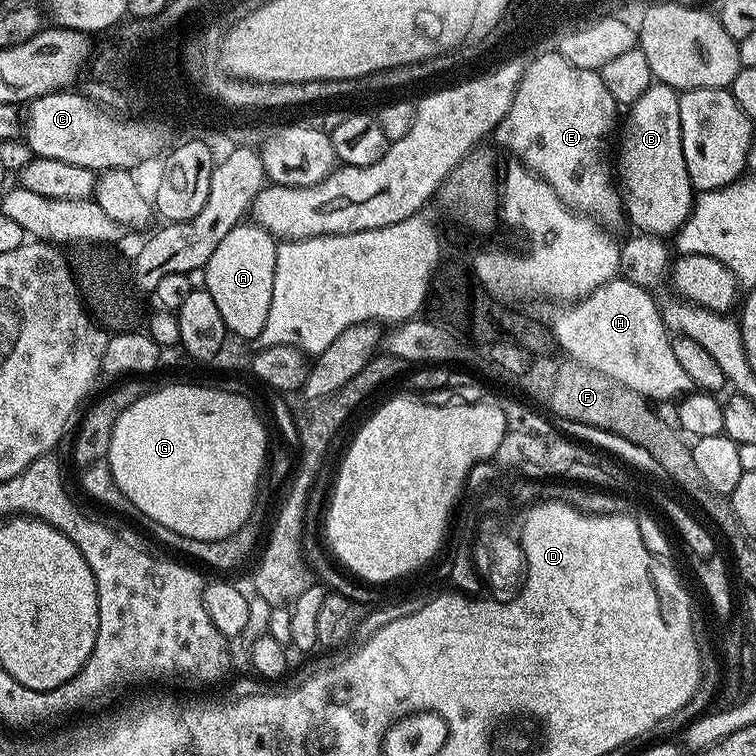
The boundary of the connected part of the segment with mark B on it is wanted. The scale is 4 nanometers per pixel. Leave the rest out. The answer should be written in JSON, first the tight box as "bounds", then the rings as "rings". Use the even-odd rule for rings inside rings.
{"bounds":[614,82,694,237],"rings":[[[653,82],[644,97],[634,102],[627,112],[628,121],[622,124],[624,137],[620,140],[620,161],[617,159],[614,164],[623,211],[628,211],[636,227],[633,229],[650,236],[671,237],[688,221],[694,207],[692,179],[686,170],[682,150],[680,92]]]}

